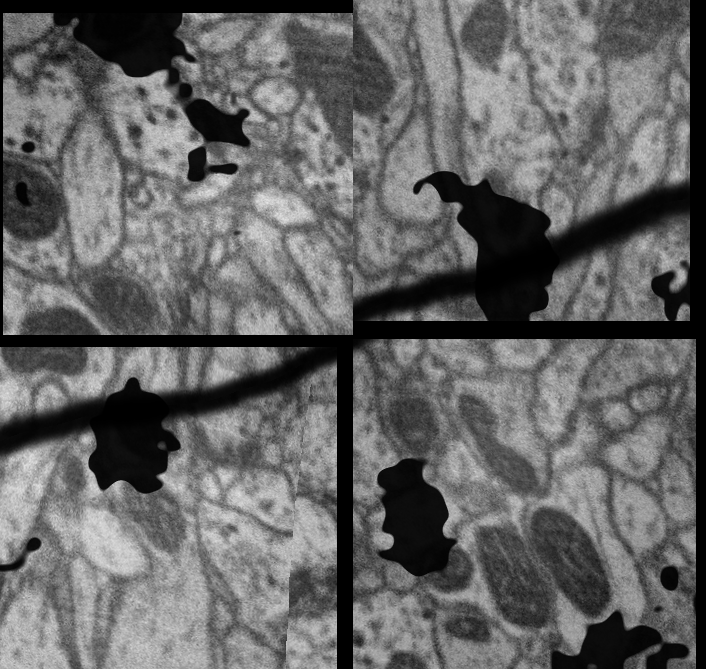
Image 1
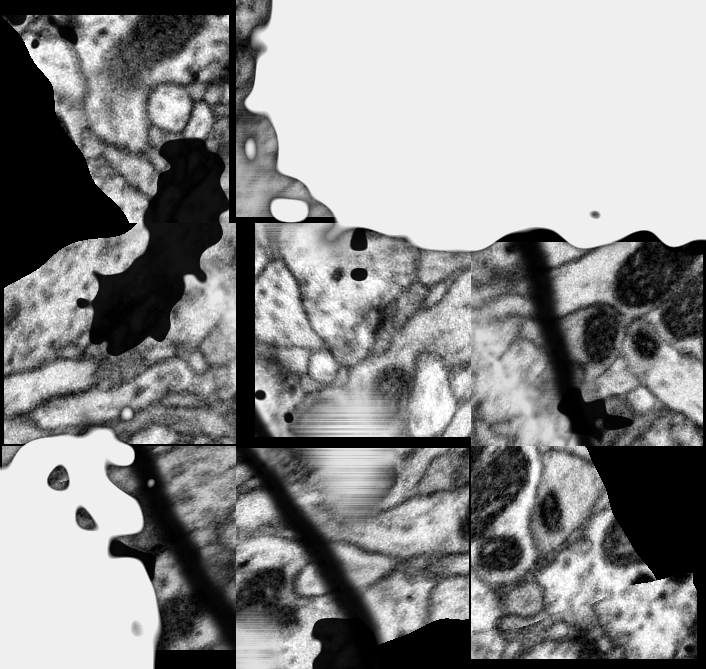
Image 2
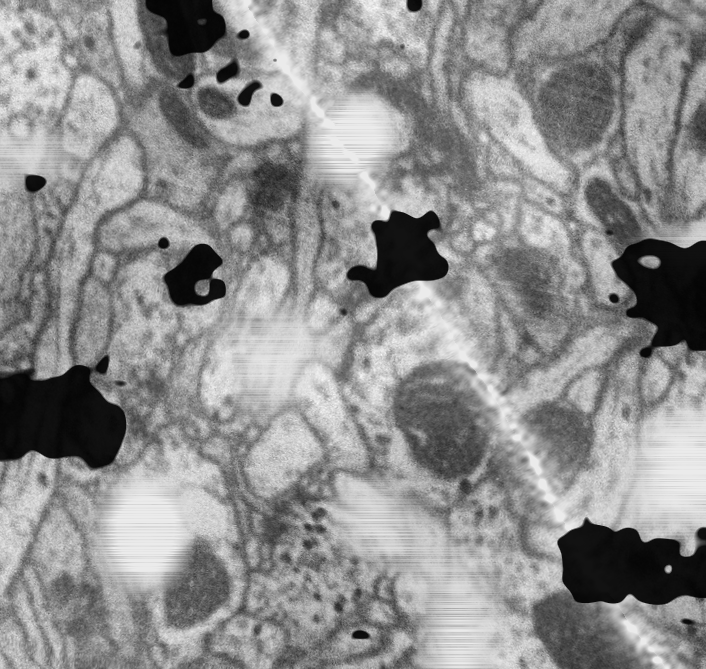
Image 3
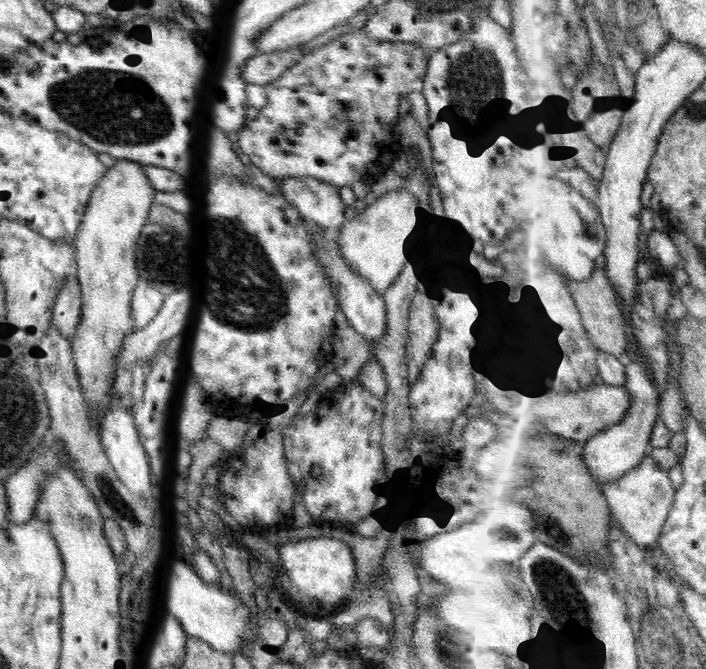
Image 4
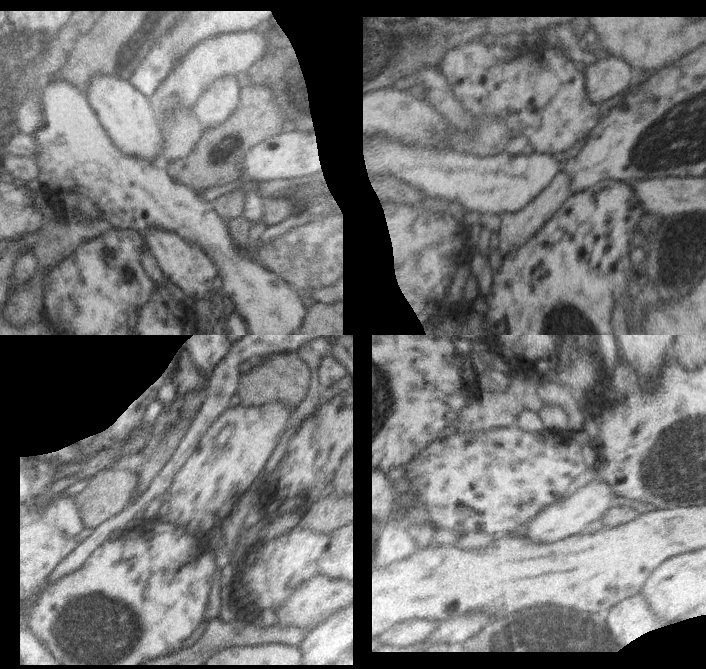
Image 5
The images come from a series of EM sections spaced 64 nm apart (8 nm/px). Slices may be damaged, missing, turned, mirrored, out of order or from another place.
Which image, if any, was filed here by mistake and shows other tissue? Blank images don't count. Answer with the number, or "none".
none

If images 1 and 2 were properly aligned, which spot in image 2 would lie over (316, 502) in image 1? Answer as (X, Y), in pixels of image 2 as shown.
(281, 240)

